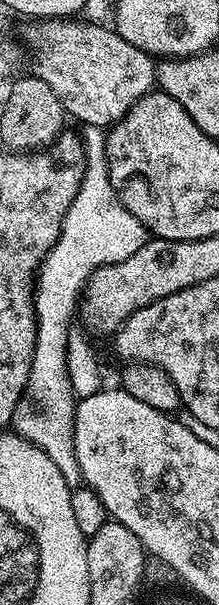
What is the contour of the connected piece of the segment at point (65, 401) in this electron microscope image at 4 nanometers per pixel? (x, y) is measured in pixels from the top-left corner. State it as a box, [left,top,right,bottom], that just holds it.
[18,126,149,489]

